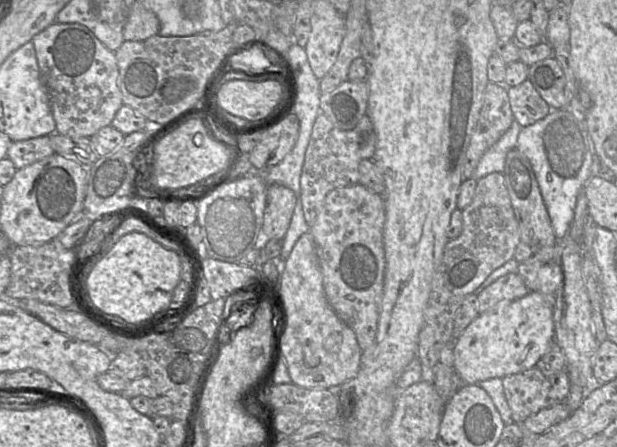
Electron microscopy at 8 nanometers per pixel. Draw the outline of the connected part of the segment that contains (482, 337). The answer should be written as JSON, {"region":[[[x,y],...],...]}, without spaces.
{"region":[[[529,292],[526,296],[503,301],[474,319],[454,342],[454,366],[466,385],[491,378],[504,378],[536,367],[555,342],[554,296]]]}

